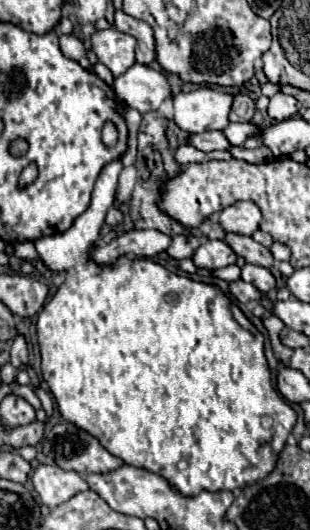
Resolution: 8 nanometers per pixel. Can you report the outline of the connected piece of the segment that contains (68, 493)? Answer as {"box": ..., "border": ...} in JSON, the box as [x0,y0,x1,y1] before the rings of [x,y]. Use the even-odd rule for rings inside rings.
{"box":[32,465,88,509],"border":[[[40,465],[32,471],[32,485],[42,505],[54,509],[74,495],[88,489],[88,483],[74,471],[64,471],[58,465]]]}

